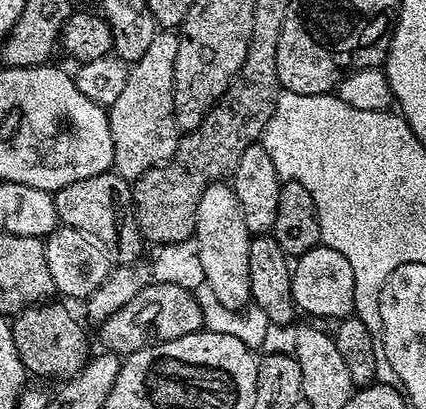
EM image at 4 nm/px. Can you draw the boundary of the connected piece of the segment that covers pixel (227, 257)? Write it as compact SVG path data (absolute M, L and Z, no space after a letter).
M225 181L213 182L204 192L204 196L200 196L194 238L199 250L200 263L204 268L205 281L212 286L214 300L237 311L241 311L250 302L248 248L251 237L238 207L233 185Z

